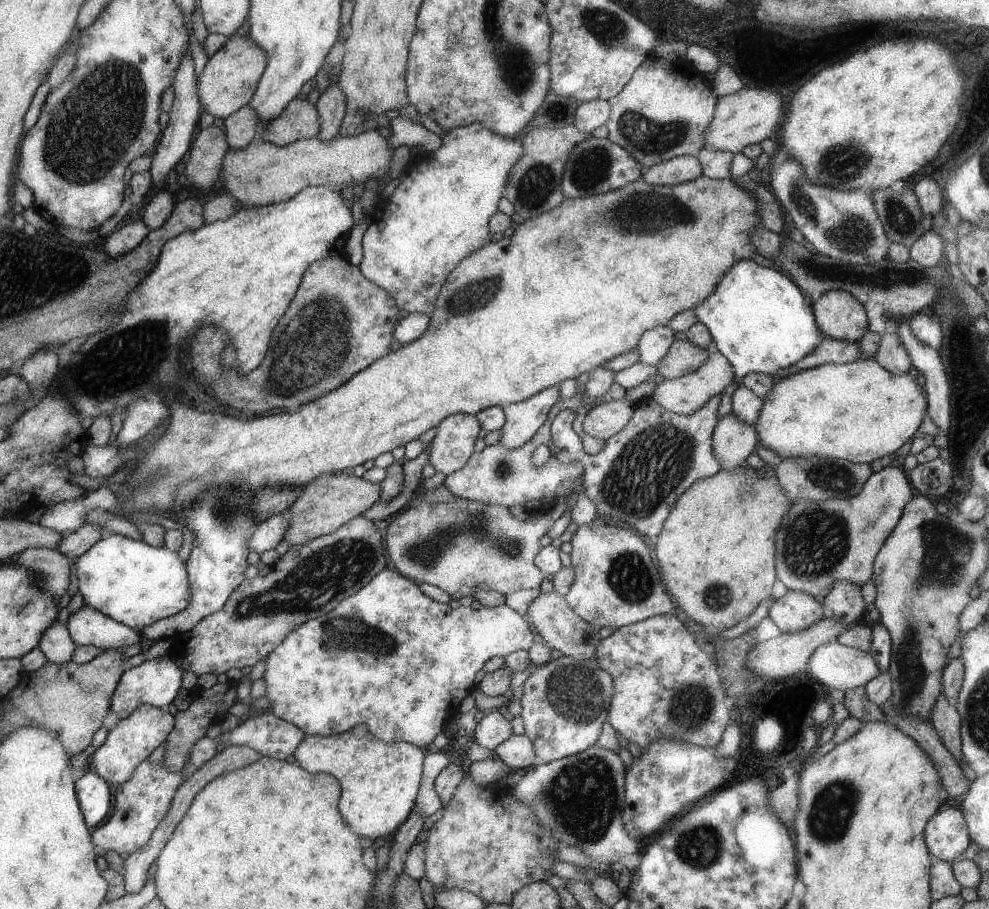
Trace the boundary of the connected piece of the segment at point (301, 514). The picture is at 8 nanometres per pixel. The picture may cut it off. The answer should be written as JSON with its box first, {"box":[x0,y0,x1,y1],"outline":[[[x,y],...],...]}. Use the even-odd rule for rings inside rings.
{"box":[282,470,380,547],"outline":[[[349,470],[319,475],[302,486],[297,500],[285,510],[289,514],[289,526],[285,529],[282,540],[290,547],[308,543],[321,535],[331,534],[361,512],[367,511],[379,498],[380,484],[353,476]]]}

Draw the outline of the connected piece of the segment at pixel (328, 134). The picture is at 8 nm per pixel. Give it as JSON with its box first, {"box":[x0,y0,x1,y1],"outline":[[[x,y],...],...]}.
{"box":[315,86,346,142],"outline":[[[328,86],[318,96],[315,105],[320,115],[320,132],[317,132],[315,138],[323,142],[335,138],[345,112],[346,100],[342,90],[338,86]]]}

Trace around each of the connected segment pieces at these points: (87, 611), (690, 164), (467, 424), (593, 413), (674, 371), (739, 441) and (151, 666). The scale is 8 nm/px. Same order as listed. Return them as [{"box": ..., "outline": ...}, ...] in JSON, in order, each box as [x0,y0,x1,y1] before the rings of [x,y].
[{"box":[64,604,142,651],"outline":[[[83,604],[73,614],[65,616],[64,620],[77,646],[97,646],[102,651],[113,648],[123,651],[130,644],[142,640],[139,628],[134,629],[117,622],[89,604]]]},{"box":[640,155,701,186],"outline":[[[679,155],[643,169],[640,179],[653,186],[671,186],[693,180],[701,174],[701,163],[696,156]]]},{"box":[427,413,481,475],"outline":[[[453,413],[436,426],[434,438],[427,444],[430,450],[428,464],[445,475],[464,467],[473,453],[473,442],[481,430],[474,415]]]},{"box":[582,397,633,441],"outline":[[[625,397],[616,400],[607,398],[586,413],[582,430],[593,438],[606,441],[627,424],[633,407]]]},{"box":[655,339,710,379],"outline":[[[673,339],[665,356],[655,364],[655,368],[661,377],[674,379],[699,368],[709,354],[710,349],[699,348],[687,339]]]},{"box":[713,412,757,470],"outline":[[[731,412],[717,421],[713,431],[713,452],[720,461],[721,468],[734,470],[745,463],[745,458],[753,452],[757,435],[753,426],[739,422]]]},{"box":[112,655,181,719],"outline":[[[167,655],[146,660],[138,666],[125,669],[112,698],[112,710],[119,719],[124,719],[125,716],[131,715],[140,704],[159,708],[169,704],[175,698],[179,688],[181,688],[181,669],[176,661],[171,660]]]}]

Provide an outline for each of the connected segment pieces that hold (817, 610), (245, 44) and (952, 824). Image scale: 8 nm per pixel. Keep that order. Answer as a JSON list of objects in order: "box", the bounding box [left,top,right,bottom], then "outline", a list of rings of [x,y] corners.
[{"box":[768,590,825,633],"outline":[[[780,590],[768,608],[768,616],[781,633],[805,630],[825,618],[823,605],[811,595],[799,591]]]},{"box":[197,36,268,118],"outline":[[[249,36],[227,37],[227,42],[213,54],[207,57],[207,62],[197,80],[197,93],[205,112],[215,118],[227,118],[233,112],[239,111],[256,92],[256,84],[268,66],[268,56]]]},{"box":[924,806,969,863],"outline":[[[943,806],[928,820],[924,840],[933,860],[951,863],[951,858],[965,850],[969,844],[965,818],[961,818],[961,812],[957,808]]]}]

